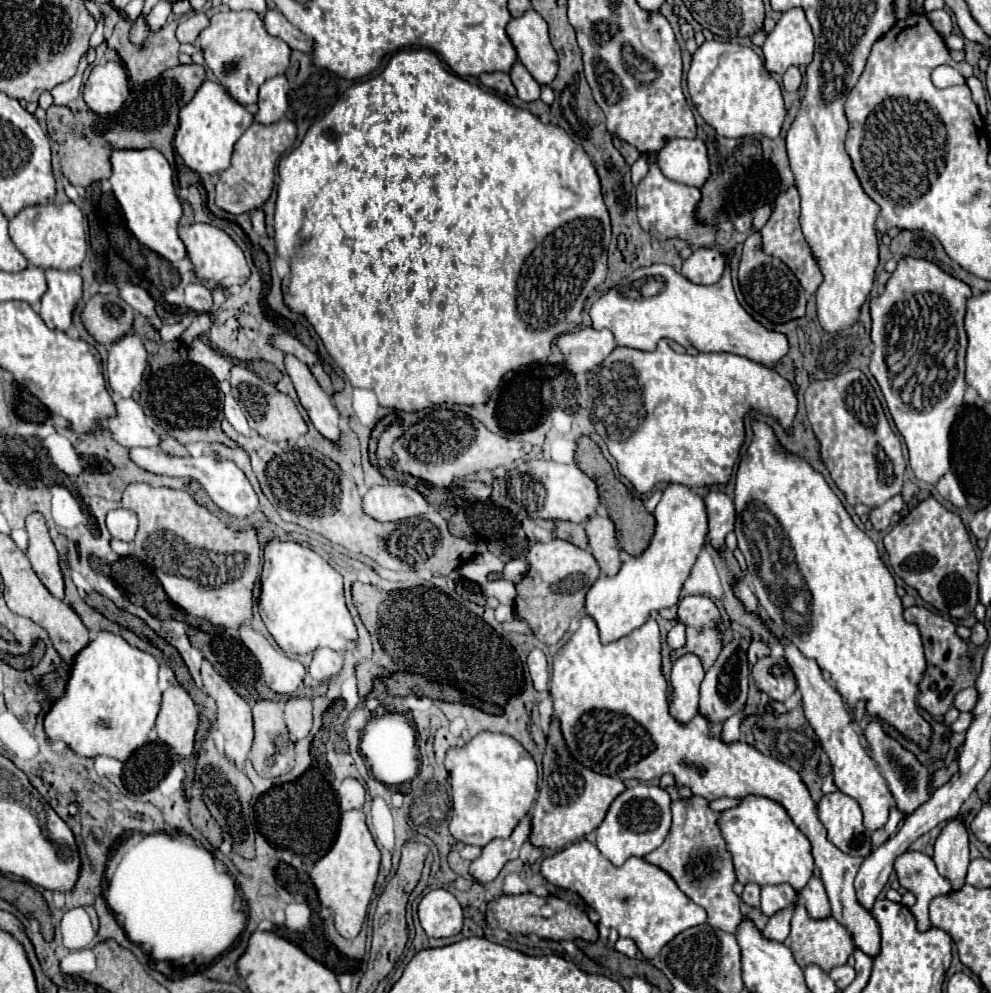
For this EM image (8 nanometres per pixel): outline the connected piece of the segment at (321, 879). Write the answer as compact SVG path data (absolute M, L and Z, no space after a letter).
M361 810L343 812L337 826L337 836L331 850L315 862L311 870L311 880L317 888L321 906L329 908L335 916L335 928L343 938L355 938L363 926L367 904L373 896L377 872L379 872L379 848L373 842L371 832L365 826L365 814Z

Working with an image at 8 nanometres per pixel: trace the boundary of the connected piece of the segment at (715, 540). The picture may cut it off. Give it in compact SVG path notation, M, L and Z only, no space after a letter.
M709 492L705 498L709 516L709 540L715 548L723 546L723 538L735 526L735 506L733 500L721 492Z

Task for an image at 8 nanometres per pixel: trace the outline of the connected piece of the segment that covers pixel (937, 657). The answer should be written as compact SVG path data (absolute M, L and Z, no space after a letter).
M911 606L905 610L905 620L913 622L919 626L923 646L925 646L925 658L927 658L927 672L921 682L921 692L919 692L919 706L929 710L935 718L941 718L953 708L953 698L957 692L971 688L975 684L975 672L973 672L973 660L969 656L969 644L957 636L955 624L939 614L929 612L927 608L921 606Z

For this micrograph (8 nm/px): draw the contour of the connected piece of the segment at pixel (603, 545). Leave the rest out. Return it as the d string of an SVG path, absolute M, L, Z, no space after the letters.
M601 508L595 514L595 518L589 518L585 530L589 536L591 552L597 558L601 572L607 576L615 576L617 570L621 568L621 558L619 558L619 546L615 538L615 524L611 522L607 510Z

